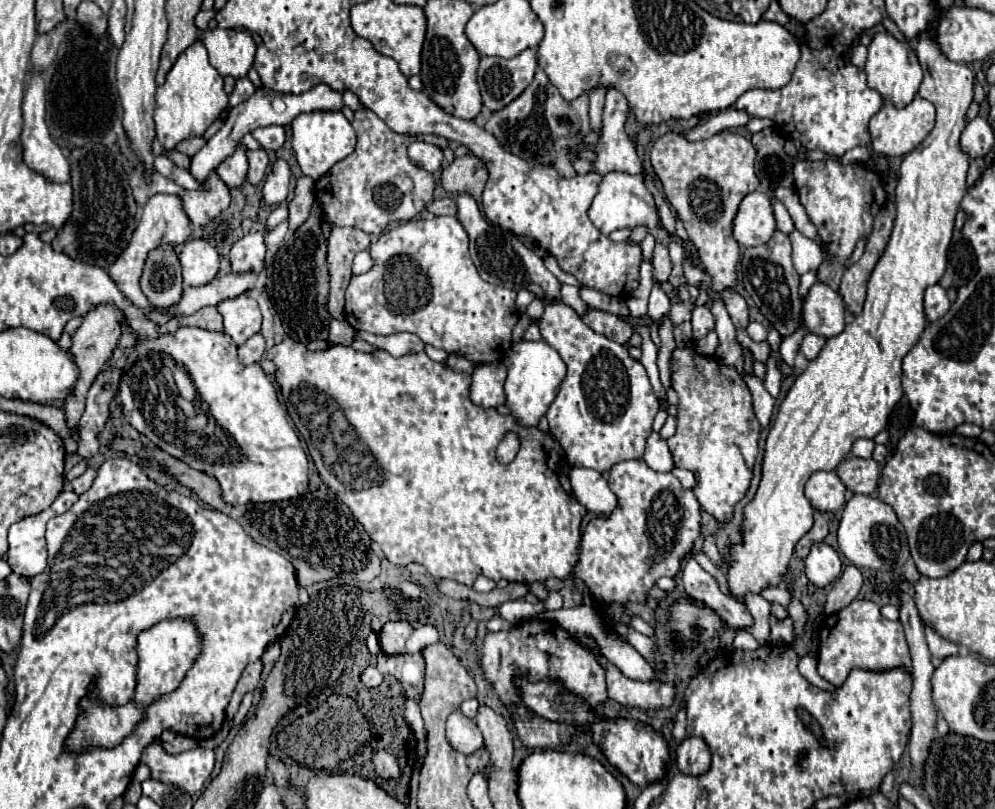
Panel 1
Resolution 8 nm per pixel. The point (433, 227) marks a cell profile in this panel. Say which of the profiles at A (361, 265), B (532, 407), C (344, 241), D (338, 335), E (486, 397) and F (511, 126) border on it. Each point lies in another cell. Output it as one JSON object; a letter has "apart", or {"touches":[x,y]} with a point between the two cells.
{"A":{"touches":[370,267]},"B":{"touches":[507,352]},"C":{"touches":[343,298]},"D":{"touches":[350,324]},"E":{"touches":[489,362]},"F":"apart"}

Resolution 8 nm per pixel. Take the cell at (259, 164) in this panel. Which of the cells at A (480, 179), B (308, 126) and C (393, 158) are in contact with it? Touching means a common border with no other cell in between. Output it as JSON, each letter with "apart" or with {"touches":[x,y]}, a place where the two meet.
{"A":"apart","B":"apart","C":"apart"}

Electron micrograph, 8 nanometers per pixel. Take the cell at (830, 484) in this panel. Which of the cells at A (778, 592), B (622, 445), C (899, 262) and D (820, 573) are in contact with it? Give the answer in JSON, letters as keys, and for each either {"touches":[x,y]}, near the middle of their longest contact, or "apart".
{"A":"apart","B":"apart","C":{"touches":[806,482]},"D":"apart"}

